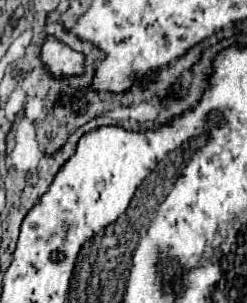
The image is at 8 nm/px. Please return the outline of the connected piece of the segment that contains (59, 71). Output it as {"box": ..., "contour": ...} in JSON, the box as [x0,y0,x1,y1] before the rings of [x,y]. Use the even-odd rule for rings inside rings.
{"box":[41,36,83,78],"contour":[[[55,36],[45,38],[45,46],[41,50],[41,58],[45,64],[45,70],[53,78],[69,78],[69,76],[81,76],[83,74],[83,54],[71,50],[63,42],[59,42]]]}

